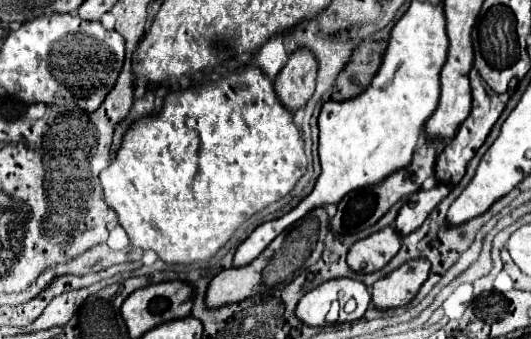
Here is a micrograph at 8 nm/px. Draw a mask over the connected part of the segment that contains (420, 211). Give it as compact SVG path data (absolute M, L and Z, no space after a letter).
M437 185L431 191L417 191L417 193L409 195L407 203L401 207L399 215L395 217L397 233L401 233L405 237L411 231L415 231L427 219L427 215L437 207L437 203L449 195L449 191L451 191L451 187Z

